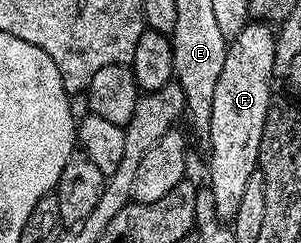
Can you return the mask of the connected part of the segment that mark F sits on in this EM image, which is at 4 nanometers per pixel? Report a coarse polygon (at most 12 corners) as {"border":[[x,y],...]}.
{"border":[[273,26],[229,40],[210,118],[216,213],[236,217],[259,172]]}

